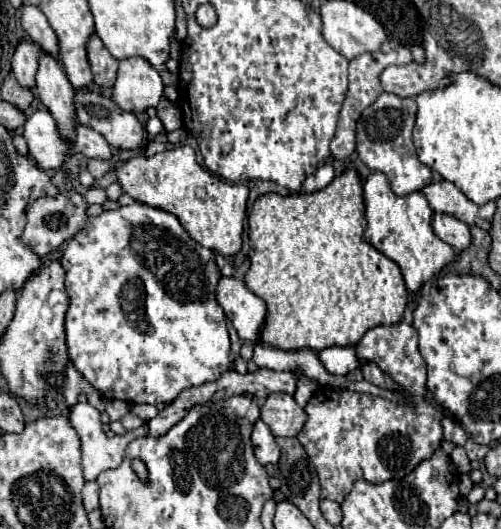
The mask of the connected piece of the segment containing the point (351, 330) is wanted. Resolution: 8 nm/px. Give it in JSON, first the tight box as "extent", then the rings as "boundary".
{"extent":[245,169,407,351],"boundary":[[[353,169],[345,171],[343,175],[335,177],[325,189],[321,191],[315,191],[315,193],[299,193],[299,195],[277,195],[277,193],[267,193],[267,195],[261,195],[255,203],[253,203],[253,211],[249,215],[249,243],[251,243],[251,265],[249,265],[249,271],[245,275],[245,283],[247,287],[265,301],[267,305],[267,315],[265,315],[265,321],[263,321],[263,327],[261,327],[261,343],[263,345],[269,345],[269,347],[279,347],[279,349],[313,349],[313,351],[323,351],[331,345],[357,345],[359,339],[365,335],[367,329],[371,327],[377,327],[377,325],[393,325],[393,323],[399,323],[401,317],[403,317],[403,311],[407,307],[407,287],[405,287],[405,281],[403,281],[403,275],[399,271],[399,267],[387,259],[385,255],[381,255],[377,249],[373,249],[365,237],[363,237],[363,231],[365,231],[365,205],[363,205],[363,185],[357,177],[357,173]]]}

